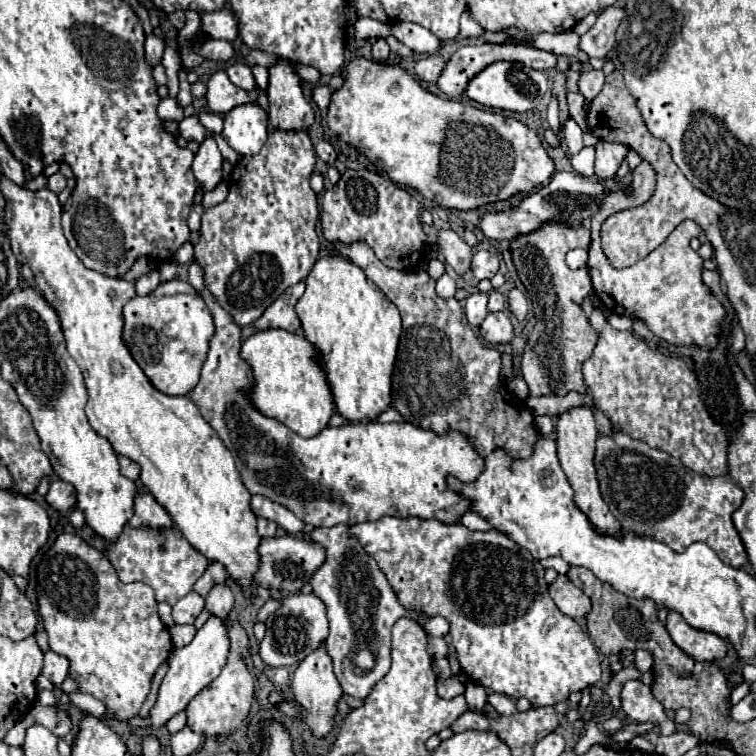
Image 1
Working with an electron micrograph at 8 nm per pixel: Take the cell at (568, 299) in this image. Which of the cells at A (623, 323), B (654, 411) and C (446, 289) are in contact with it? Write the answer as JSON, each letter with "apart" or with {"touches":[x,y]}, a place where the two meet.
{"A":"apart","B":{"touches":[590,355]},"C":"apart"}

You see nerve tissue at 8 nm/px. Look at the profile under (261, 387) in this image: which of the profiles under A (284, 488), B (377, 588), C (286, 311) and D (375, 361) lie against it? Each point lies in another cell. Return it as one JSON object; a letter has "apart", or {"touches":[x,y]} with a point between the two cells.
{"A":{"touches":[266,414]},"B":"apart","C":{"touches":[278,328]},"D":{"touches":[322,368]}}

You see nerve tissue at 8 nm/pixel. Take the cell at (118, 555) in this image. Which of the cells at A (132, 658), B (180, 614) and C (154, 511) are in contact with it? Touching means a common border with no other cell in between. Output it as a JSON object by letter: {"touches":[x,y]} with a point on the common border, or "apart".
{"A":{"touches":[130,582]},"B":{"touches":[182,597]},"C":{"touches":[149,528]}}

